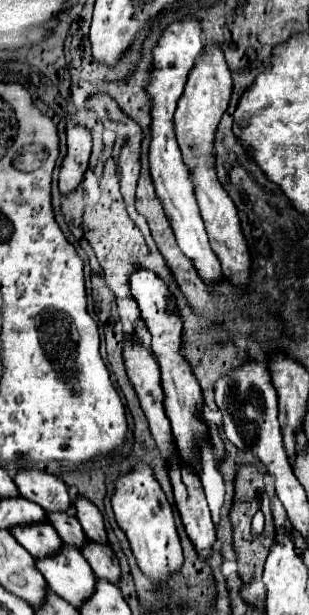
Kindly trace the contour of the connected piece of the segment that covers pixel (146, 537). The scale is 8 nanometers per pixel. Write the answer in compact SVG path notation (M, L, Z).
M144 463L134 467L126 477L116 481L116 493L112 497L112 509L120 529L130 541L130 549L138 561L138 567L152 583L164 583L182 569L184 557L180 539L174 525L172 507L166 501L164 491L152 475L152 469Z

